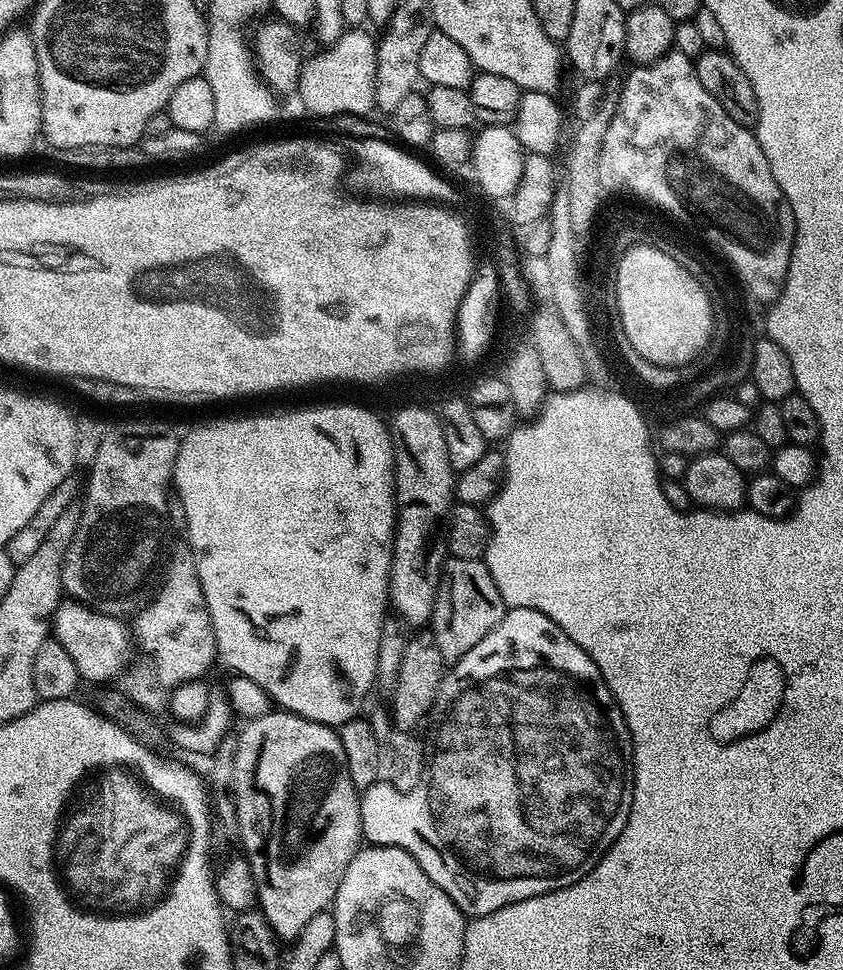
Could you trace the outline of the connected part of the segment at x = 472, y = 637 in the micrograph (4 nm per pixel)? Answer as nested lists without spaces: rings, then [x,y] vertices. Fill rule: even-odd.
[[[457,556],[445,559],[430,621],[432,641],[438,646],[438,654],[442,654],[445,665],[454,665],[470,654],[470,650],[502,622],[505,611],[502,594],[498,594],[498,586],[494,586],[494,578],[490,578],[490,570],[483,559],[467,560]]]

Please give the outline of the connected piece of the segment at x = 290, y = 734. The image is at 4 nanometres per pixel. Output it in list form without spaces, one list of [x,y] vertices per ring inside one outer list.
[[[273,710],[262,718],[247,721],[243,726],[245,728],[238,732],[237,757],[234,758],[238,824],[241,826],[238,840],[239,843],[244,843],[245,850],[249,852],[249,854],[247,853],[247,861],[252,867],[252,873],[257,885],[259,885],[259,911],[263,912],[281,941],[291,942],[296,939],[298,934],[302,934],[302,926],[306,926],[306,922],[310,922],[310,918],[327,913],[331,909],[332,901],[336,899],[338,894],[338,886],[346,874],[346,866],[350,866],[350,862],[362,847],[362,833],[360,830],[361,793],[350,778],[350,770],[346,766],[346,750],[342,750],[340,733],[335,727],[319,724],[283,710]]]

